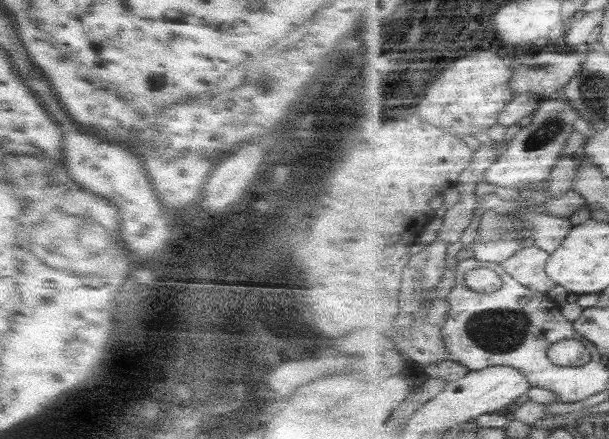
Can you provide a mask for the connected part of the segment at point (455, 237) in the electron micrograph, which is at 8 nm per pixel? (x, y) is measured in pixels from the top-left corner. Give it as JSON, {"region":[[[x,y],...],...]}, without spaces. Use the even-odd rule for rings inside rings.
{"region":[[[476,184],[462,186],[462,200],[458,200],[456,206],[452,206],[444,216],[444,224],[437,234],[437,239],[446,241],[448,244],[460,242],[464,232],[472,226],[474,210],[478,208],[478,194]]]}

